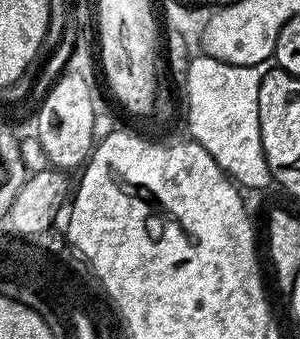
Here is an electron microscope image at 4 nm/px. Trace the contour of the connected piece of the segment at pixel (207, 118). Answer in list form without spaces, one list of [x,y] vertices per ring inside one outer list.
[[[205,54],[198,58],[190,60],[185,90],[190,138],[200,143],[240,188],[272,186],[273,176],[261,145],[259,124],[261,81],[273,69],[272,60],[257,65],[229,65]]]

